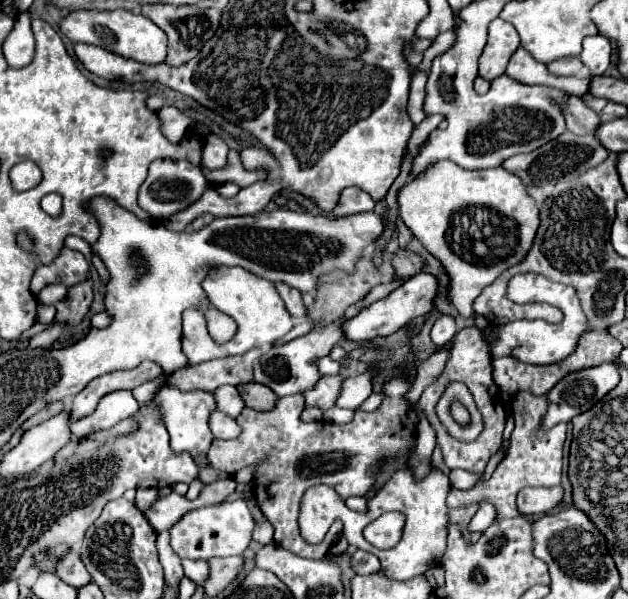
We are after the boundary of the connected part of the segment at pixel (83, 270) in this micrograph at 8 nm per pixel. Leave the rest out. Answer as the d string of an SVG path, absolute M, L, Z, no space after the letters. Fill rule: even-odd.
M63 248L59 258L47 266L39 266L31 278L31 292L37 296L47 284L75 286L89 278L89 262L81 252Z

